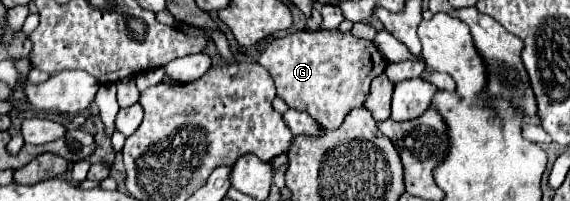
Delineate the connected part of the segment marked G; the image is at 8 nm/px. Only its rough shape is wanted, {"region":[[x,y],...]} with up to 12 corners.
{"region":[[339,31],[273,39],[277,95],[323,129],[361,107],[387,61]]}

